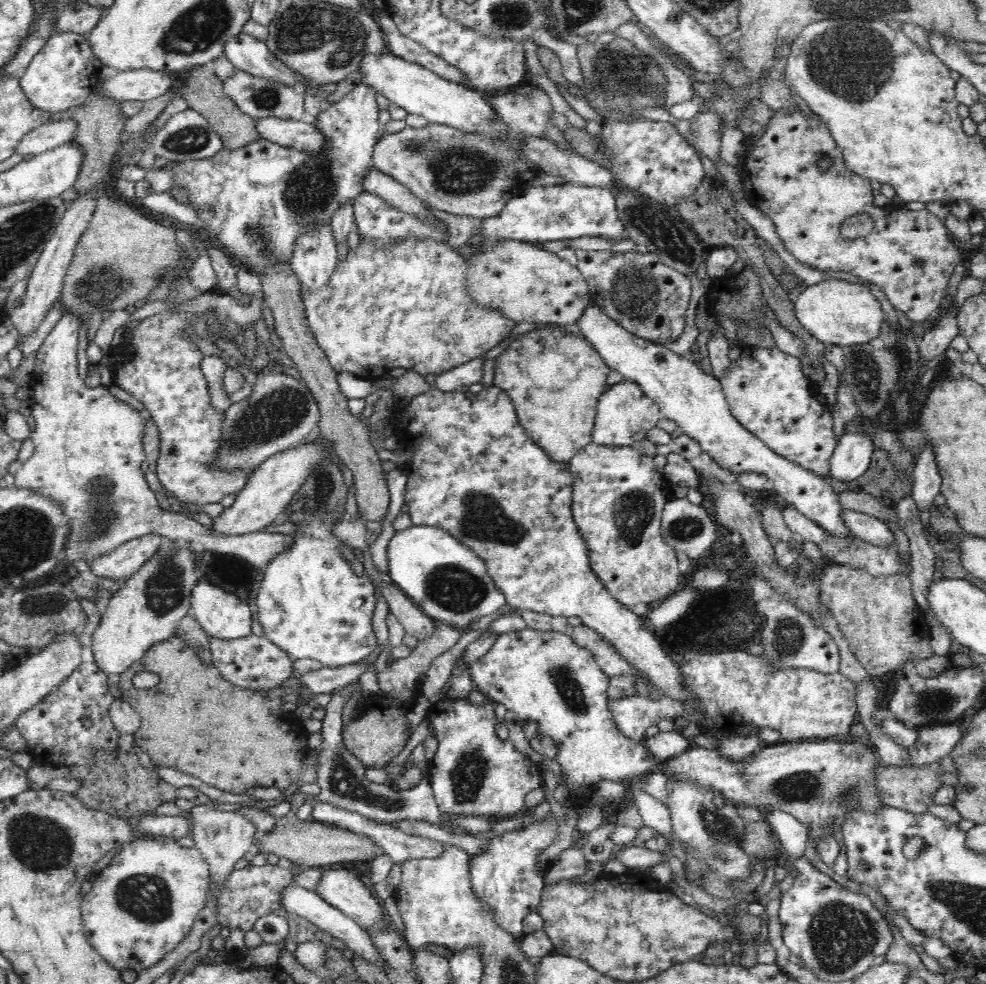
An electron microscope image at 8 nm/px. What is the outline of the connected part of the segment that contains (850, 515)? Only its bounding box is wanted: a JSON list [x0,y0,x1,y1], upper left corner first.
[841,509,896,546]

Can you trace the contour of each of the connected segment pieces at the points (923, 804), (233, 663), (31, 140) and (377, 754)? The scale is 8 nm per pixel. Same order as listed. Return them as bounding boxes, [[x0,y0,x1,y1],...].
[[878,760,947,814],[210,635,295,692],[16,118,78,156],[343,621,463,768]]

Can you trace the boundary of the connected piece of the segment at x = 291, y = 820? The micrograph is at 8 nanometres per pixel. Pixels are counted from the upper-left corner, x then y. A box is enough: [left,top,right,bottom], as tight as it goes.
[255,813,382,870]

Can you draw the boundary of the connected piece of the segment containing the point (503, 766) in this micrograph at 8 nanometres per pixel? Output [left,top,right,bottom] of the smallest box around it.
[427,694,543,818]

